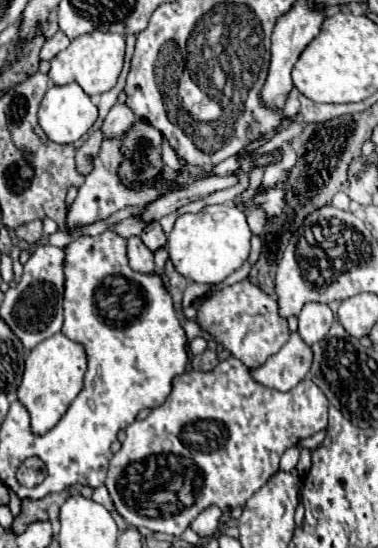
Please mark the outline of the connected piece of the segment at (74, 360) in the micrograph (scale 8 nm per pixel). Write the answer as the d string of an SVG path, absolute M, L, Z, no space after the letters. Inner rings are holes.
M61 332L43 340L29 352L17 396L31 414L31 428L35 434L47 432L61 420L69 404L81 392L85 372L87 372L87 354L83 352L83 344L75 344Z

